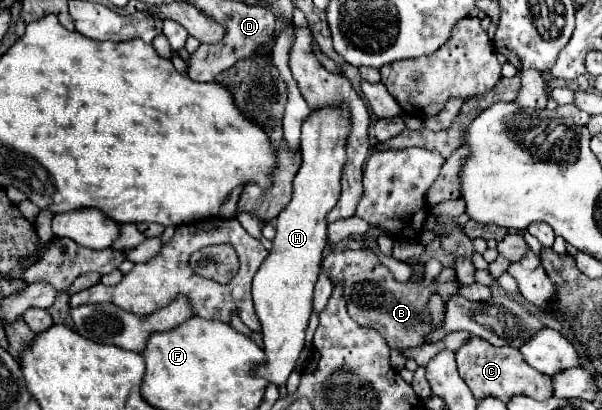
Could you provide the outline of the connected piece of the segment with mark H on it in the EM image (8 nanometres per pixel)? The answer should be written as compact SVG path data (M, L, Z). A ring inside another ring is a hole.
M322 108L312 112L304 124L302 124L302 166L294 178L294 194L292 200L288 202L288 208L280 212L276 218L276 236L274 236L274 246L268 254L268 258L262 262L258 268L254 282L252 282L252 298L254 298L254 308L256 316L262 326L262 342L264 342L264 354L266 362L258 364L254 368L254 374L268 380L270 384L284 386L290 372L296 366L296 360L304 348L304 332L308 326L308 318L312 312L312 292L314 284L320 274L320 262L322 262L322 252L326 246L326 214L334 208L338 196L340 196L340 172L346 162L346 138L348 138L348 112L344 108Z

